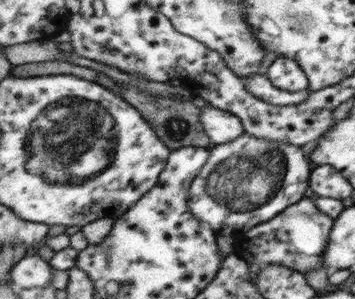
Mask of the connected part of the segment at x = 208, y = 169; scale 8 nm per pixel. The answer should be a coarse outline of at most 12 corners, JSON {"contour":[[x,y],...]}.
{"contour":[[302,146],[209,148],[192,215],[236,236],[304,198]]}

